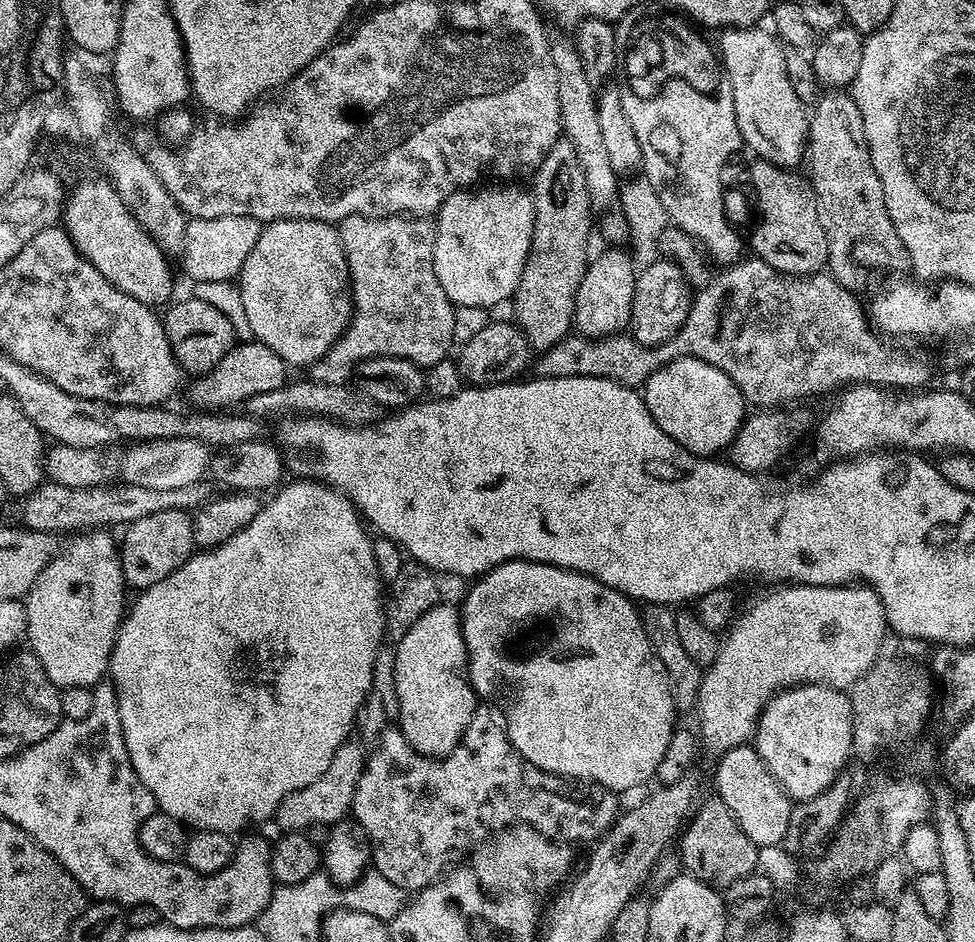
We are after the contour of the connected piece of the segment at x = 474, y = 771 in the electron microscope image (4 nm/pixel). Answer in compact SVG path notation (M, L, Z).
M480 702L470 718L470 726L462 734L458 746L449 756L423 756L406 742L399 727L388 726L375 741L376 749L367 753L364 769L352 799L351 819L358 825L370 845L370 864L386 882L416 894L420 889L435 884L445 875L453 862L459 861L459 852L472 844L488 840L491 829L511 829L512 824L524 825L530 818L530 808L522 792L506 790L506 768L528 768L531 763L514 750L504 726L504 716L494 704Z

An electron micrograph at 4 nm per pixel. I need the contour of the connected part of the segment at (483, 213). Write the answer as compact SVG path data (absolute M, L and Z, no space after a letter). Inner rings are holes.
M512 184L501 185L504 186L502 188L476 188L454 192L450 194L450 198L444 200L439 212L435 213L434 274L438 274L438 282L442 290L446 290L446 298L450 298L453 305L461 309L492 308L503 300L511 301L516 295L526 258L532 249L534 202L531 191L525 187L522 189L508 185Z

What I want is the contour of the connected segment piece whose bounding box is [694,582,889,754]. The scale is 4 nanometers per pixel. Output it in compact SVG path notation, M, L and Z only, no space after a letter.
M859 582L842 586L793 584L777 588L780 589L762 597L749 612L739 615L727 629L713 664L701 675L694 716L700 719L698 735L707 751L709 748L715 754L723 754L734 746L749 743L764 707L784 689L798 684L821 684L848 690L881 659L880 647L889 626L880 596L873 588Z

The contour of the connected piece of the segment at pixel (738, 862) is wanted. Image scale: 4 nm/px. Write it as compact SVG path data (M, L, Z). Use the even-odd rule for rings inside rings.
M719 798L711 799L695 809L678 838L678 848L680 844L680 860L684 863L683 871L687 875L711 884L717 890L723 890L738 882L738 878L746 878L751 872L757 871L759 864L756 863L759 862L761 853L756 844L750 842L746 834L742 834L742 826L738 826L726 802Z

